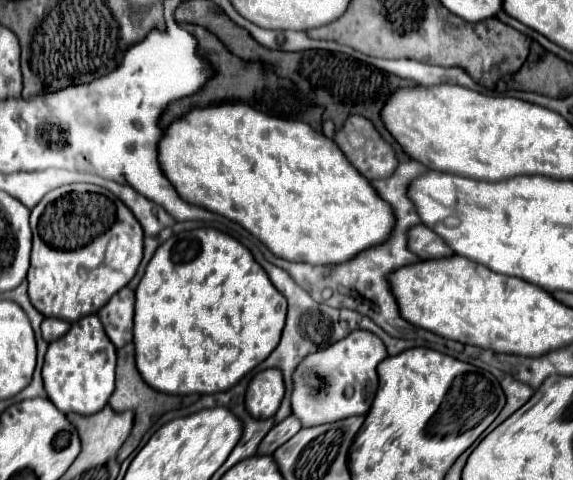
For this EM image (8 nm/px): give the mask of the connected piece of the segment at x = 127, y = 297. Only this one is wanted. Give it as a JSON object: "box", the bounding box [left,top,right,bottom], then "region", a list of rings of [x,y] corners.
{"box":[98,286,134,348],"region":[[[128,286],[116,292],[110,302],[98,312],[104,330],[116,348],[132,342],[134,328],[134,290]]]}

